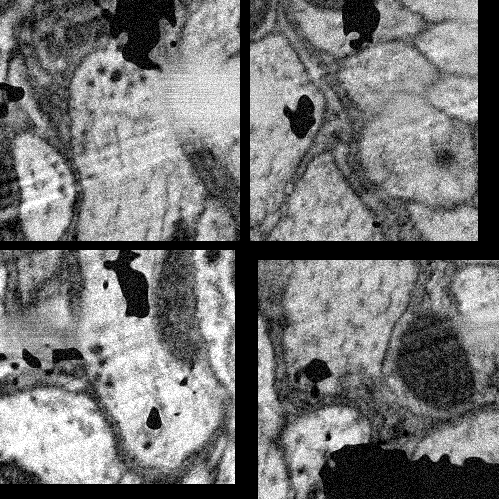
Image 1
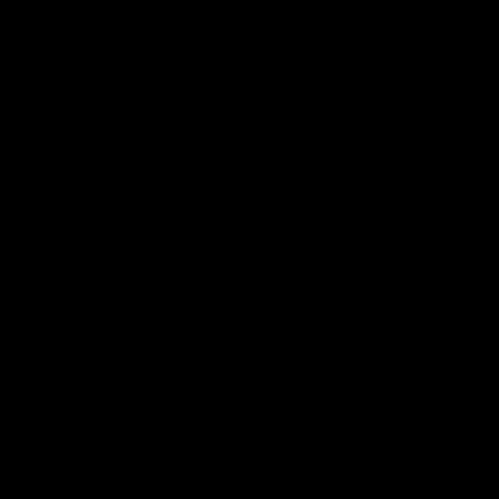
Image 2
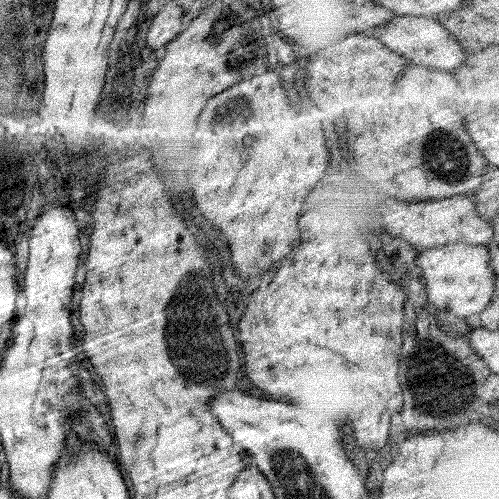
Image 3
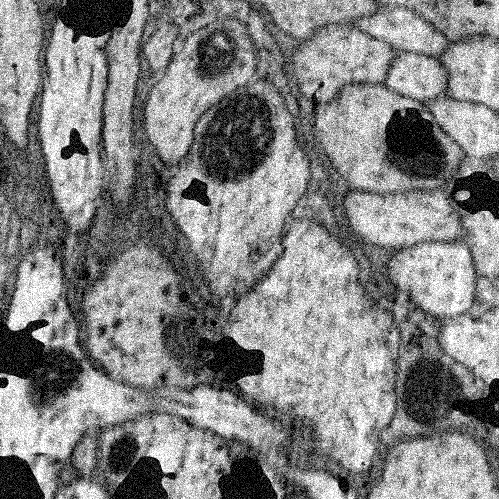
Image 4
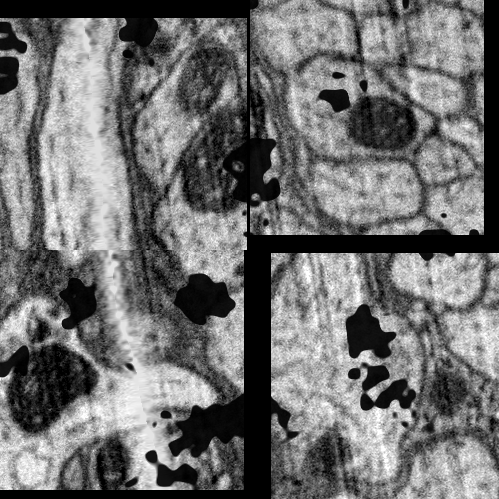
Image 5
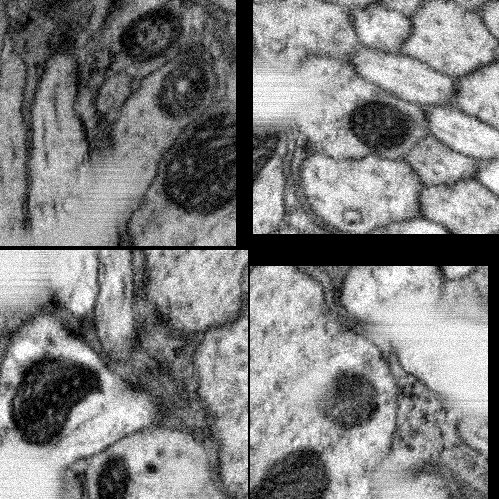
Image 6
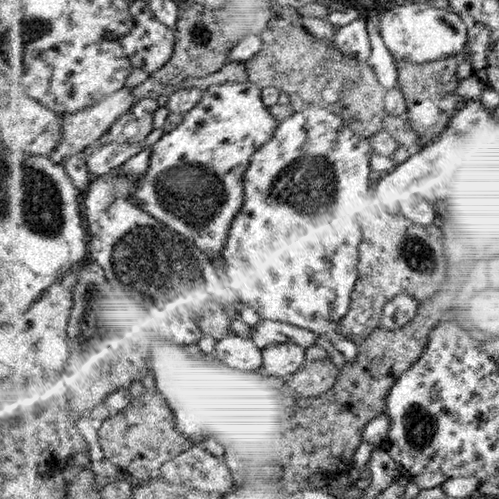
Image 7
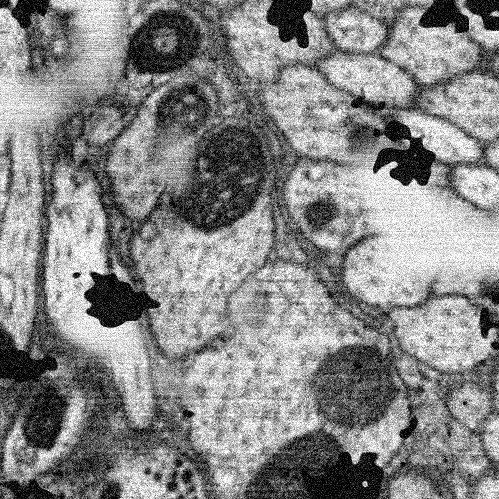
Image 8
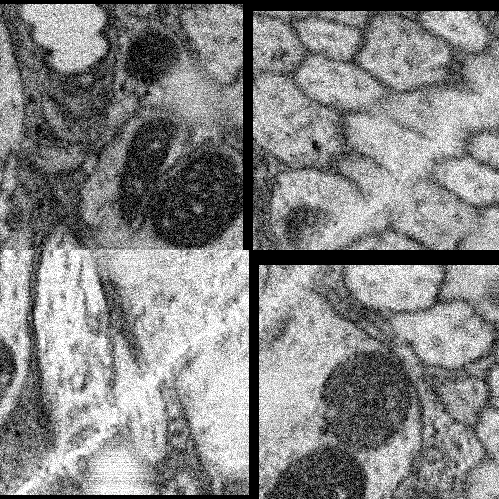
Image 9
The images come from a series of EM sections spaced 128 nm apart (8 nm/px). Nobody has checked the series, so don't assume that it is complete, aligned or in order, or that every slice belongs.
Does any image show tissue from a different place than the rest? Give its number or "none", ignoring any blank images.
7

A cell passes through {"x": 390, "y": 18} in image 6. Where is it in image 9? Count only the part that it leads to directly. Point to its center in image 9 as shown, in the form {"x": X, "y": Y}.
{"x": 338, "y": 41}

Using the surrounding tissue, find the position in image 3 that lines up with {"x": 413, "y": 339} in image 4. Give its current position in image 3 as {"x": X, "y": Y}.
{"x": 422, "y": 339}

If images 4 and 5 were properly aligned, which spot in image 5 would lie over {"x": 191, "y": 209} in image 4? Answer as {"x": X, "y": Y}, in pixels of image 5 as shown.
{"x": 187, "y": 219}

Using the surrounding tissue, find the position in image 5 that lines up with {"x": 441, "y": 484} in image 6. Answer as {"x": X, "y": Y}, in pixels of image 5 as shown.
{"x": 473, "y": 463}

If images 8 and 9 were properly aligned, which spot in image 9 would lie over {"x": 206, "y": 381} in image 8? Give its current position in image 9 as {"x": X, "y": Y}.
{"x": 212, "y": 367}

